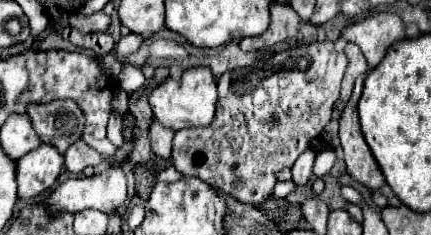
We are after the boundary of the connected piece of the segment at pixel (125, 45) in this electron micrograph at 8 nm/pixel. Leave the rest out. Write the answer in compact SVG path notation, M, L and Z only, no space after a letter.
M128 34L128 36L120 38L118 44L116 44L116 60L124 62L126 56L134 54L138 50L138 40L140 40L138 34Z

